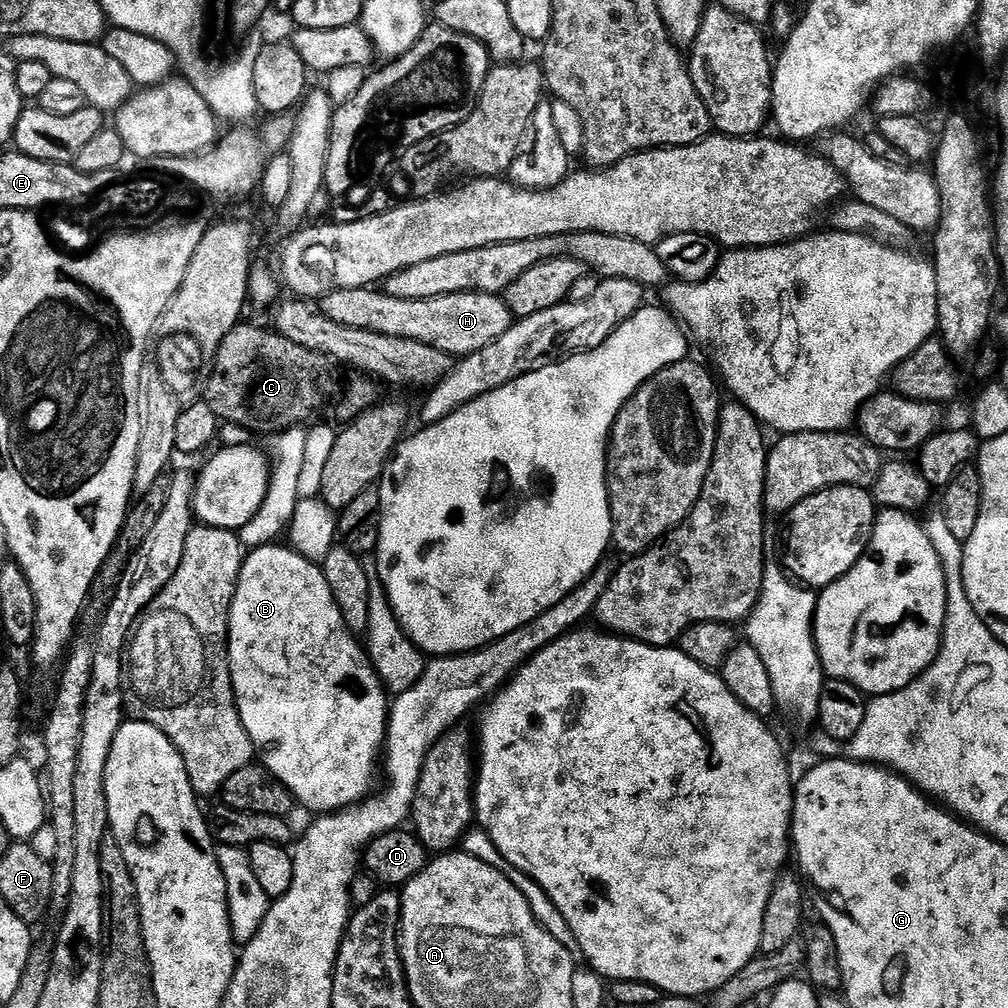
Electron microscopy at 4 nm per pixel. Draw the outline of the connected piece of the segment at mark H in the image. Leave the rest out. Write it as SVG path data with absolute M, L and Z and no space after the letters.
M379 287L347 288L334 290L321 297L320 305L323 313L344 326L354 326L356 330L370 330L374 334L386 334L390 338L410 338L414 342L426 342L426 346L434 346L434 350L442 350L447 356L463 358L490 346L514 323L508 301L503 295L494 292L455 292L438 298L390 298Z

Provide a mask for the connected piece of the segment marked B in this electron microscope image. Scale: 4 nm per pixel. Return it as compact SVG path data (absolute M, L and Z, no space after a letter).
M280 542L263 544L261 548L251 549L244 557L244 565L236 583L236 593L230 597L232 605L228 620L228 669L232 675L232 689L236 695L236 709L259 763L291 790L292 799L297 805L305 804L312 814L327 814L359 803L369 793L372 770L375 766L377 769L378 755L381 753L384 733L387 731L390 696L384 681L380 679L375 666L369 660L367 651L346 626L342 610L338 610L338 602L334 602L334 594L330 594L330 582L326 582L323 567L308 561L291 546L283 546Z

